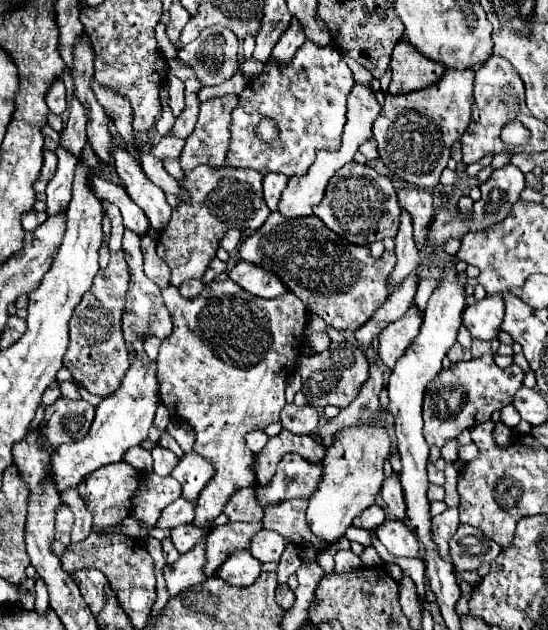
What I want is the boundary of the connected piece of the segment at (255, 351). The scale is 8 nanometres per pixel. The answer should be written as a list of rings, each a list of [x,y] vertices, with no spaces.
[[[230,279],[218,283],[212,281],[202,289],[200,295],[184,299],[174,285],[162,291],[164,305],[172,313],[174,329],[160,345],[158,355],[158,379],[160,379],[160,399],[170,415],[180,415],[196,431],[196,453],[208,457],[216,465],[216,477],[208,481],[204,493],[198,497],[194,525],[204,531],[210,529],[210,521],[216,519],[228,497],[242,489],[254,485],[252,461],[254,453],[246,447],[246,433],[256,429],[266,429],[270,423],[280,421],[280,411],[284,407],[286,379],[292,371],[292,363],[298,363],[298,357],[304,349],[304,333],[308,325],[308,311],[304,303],[294,293],[284,293],[274,299],[262,299],[246,293]]]

